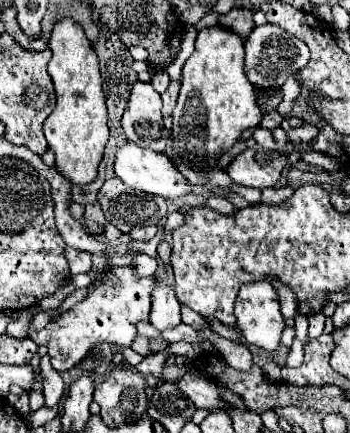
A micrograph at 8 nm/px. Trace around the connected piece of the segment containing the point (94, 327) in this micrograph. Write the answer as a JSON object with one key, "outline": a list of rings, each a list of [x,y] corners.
{"outline":[[[130,265],[96,273],[96,279],[102,283],[98,287],[92,287],[90,295],[84,301],[76,303],[56,321],[50,321],[44,329],[30,333],[30,339],[36,345],[48,347],[50,363],[56,371],[68,371],[70,367],[80,363],[88,355],[88,351],[94,353],[98,341],[130,347],[132,337],[136,335],[136,323],[148,321],[152,307],[150,295],[156,285],[156,277],[140,277]]]}

